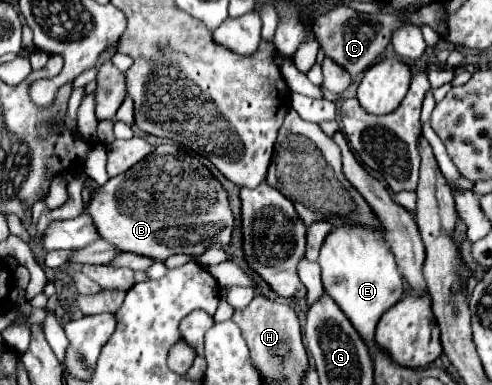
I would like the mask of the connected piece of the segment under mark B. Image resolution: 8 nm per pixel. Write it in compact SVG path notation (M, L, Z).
M172 142L154 148L154 152L146 156L146 160L140 160L128 172L110 178L106 186L94 192L84 212L88 212L94 218L98 234L106 242L114 244L122 252L134 252L158 260L166 260L174 254L200 256L212 246L224 248L232 242L234 232L234 214L230 208L226 188L212 176L212 172L196 156L188 154L182 146Z

